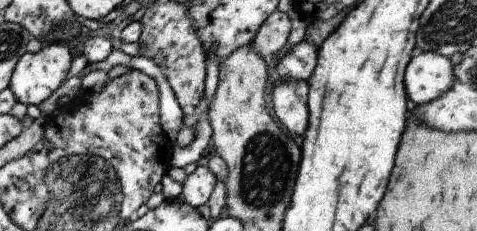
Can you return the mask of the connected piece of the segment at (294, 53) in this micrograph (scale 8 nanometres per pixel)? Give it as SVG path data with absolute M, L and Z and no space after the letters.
M302 40L289 47L288 53L276 63L276 73L280 81L307 81L316 65L316 51L316 45Z

